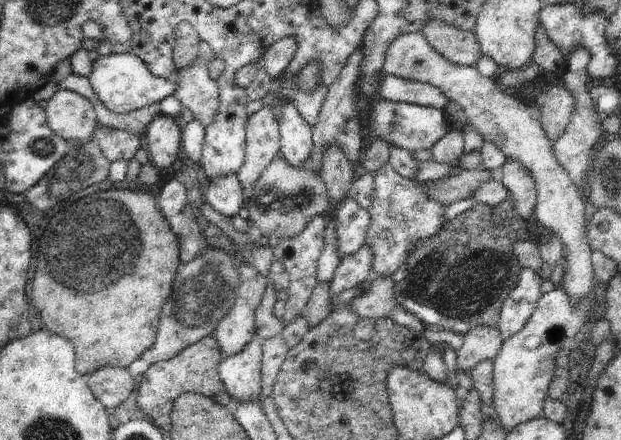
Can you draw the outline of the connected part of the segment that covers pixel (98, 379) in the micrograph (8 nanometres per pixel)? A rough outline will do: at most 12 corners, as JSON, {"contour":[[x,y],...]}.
{"contour":[[106,366],[88,375],[90,391],[109,411],[126,401],[137,379]]}

